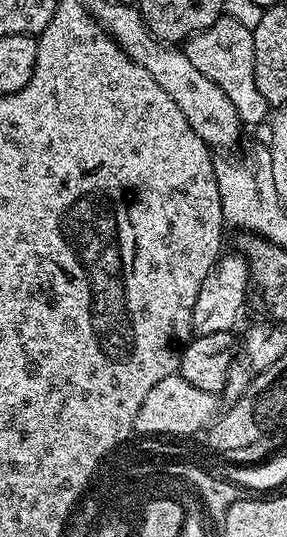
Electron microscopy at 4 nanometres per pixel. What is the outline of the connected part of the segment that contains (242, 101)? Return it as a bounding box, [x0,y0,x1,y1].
[182,17,270,124]

